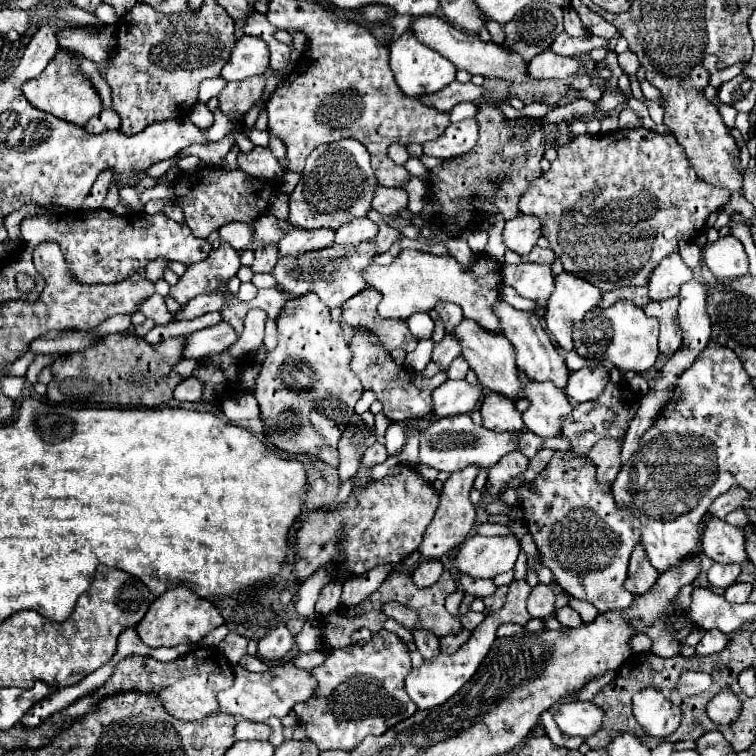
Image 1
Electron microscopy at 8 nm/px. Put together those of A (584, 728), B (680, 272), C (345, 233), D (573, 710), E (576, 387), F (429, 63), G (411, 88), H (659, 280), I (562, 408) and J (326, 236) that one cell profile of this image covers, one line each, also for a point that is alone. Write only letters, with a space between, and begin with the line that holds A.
A D
B H
C
E
F G
I
J

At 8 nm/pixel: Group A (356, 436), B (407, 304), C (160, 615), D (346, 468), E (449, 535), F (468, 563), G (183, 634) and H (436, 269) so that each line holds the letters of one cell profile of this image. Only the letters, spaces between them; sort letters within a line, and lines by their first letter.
A D
B H
C G
E
F

